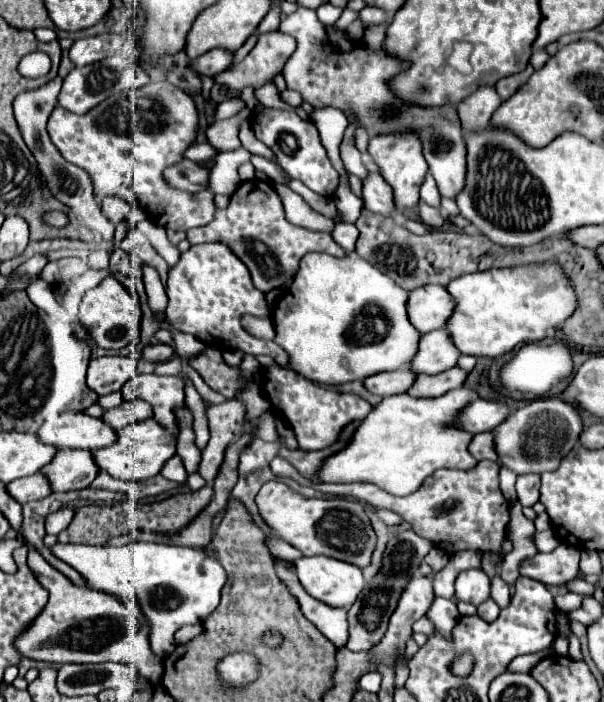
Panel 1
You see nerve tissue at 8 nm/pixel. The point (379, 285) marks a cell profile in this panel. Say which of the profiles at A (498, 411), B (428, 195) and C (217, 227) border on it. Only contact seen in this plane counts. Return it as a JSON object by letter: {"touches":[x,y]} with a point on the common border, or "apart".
{"A":"apart","B":"apart","C":{"touches":[316,252]}}

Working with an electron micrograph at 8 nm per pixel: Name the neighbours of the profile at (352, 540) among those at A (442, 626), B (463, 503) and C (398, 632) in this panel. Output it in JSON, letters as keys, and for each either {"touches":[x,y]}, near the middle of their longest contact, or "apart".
{"A":"apart","B":{"touches":[350,498]},"C":"apart"}

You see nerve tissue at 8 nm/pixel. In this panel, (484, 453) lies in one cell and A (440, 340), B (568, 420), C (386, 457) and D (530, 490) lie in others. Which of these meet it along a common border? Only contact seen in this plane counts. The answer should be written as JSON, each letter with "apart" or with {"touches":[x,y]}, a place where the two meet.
{"A":"apart","B":{"touches":[495,446]},"C":{"touches":[470,451]},"D":"apart"}

